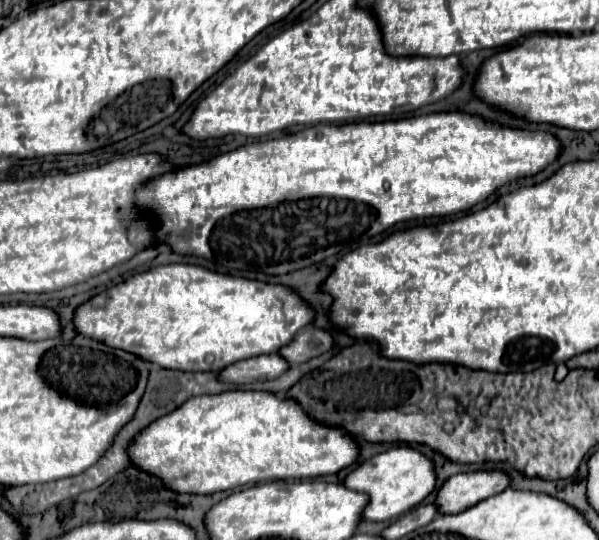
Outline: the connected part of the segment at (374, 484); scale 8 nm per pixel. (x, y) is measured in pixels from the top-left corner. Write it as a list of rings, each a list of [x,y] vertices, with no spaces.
[[[396,446],[386,450],[384,454],[378,454],[370,460],[364,460],[358,464],[354,472],[348,474],[344,484],[352,490],[366,492],[370,496],[370,504],[366,506],[364,520],[374,522],[386,522],[396,520],[398,516],[406,514],[414,506],[418,506],[424,498],[428,498],[432,492],[436,492],[436,464],[432,458],[428,458],[424,452],[412,446]]]

